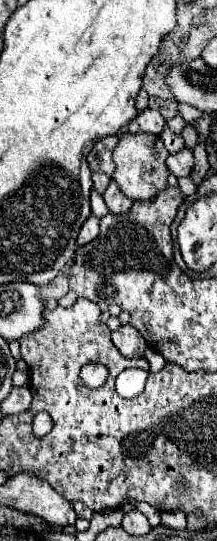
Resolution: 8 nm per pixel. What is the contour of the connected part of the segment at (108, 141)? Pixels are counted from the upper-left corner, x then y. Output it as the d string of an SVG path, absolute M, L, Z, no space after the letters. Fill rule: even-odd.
M118 136L112 138L102 138L94 144L92 152L88 154L88 166L92 172L104 172L106 176L114 174L114 160L112 160L112 150L118 144Z

